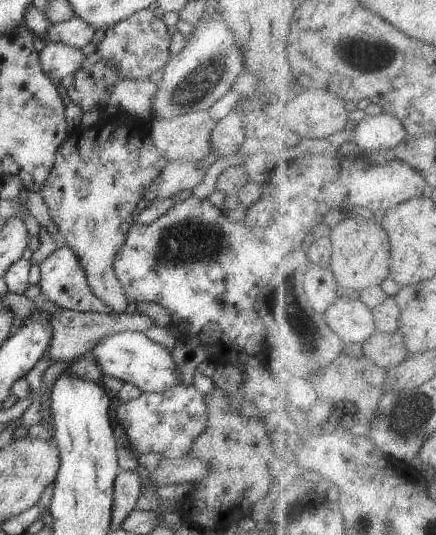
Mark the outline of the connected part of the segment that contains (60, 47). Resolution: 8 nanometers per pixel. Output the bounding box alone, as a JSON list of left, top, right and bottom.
[38,42,85,80]

